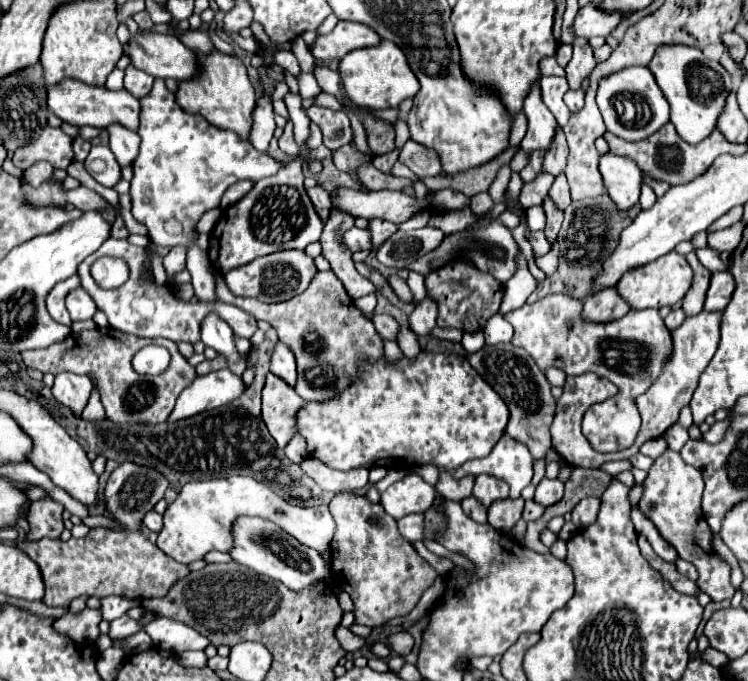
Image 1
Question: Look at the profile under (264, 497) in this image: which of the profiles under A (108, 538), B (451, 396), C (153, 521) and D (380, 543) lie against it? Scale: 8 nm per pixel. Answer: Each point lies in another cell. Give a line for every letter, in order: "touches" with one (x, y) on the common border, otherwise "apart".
A: touches (168, 555)
B: apart
C: touches (162, 524)
D: touches (335, 525)

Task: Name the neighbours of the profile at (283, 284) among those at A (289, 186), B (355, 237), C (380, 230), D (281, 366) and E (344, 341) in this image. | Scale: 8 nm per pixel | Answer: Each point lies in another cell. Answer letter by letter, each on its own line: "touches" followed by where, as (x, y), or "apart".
A: touches (264, 255)
B: apart
C: apart
D: apart
E: touches (264, 301)

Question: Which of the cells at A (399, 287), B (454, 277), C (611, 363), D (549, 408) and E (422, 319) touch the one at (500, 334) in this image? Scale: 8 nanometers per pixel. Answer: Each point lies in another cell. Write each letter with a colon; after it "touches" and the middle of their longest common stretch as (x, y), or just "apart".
A: apart
B: touches (488, 319)
C: touches (512, 326)
D: touches (497, 343)
E: apart

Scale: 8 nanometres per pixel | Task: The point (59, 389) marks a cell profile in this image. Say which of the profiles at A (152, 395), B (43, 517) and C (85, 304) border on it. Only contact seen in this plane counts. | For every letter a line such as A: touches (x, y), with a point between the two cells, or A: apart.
A: touches (78, 374)
B: apart
C: apart

